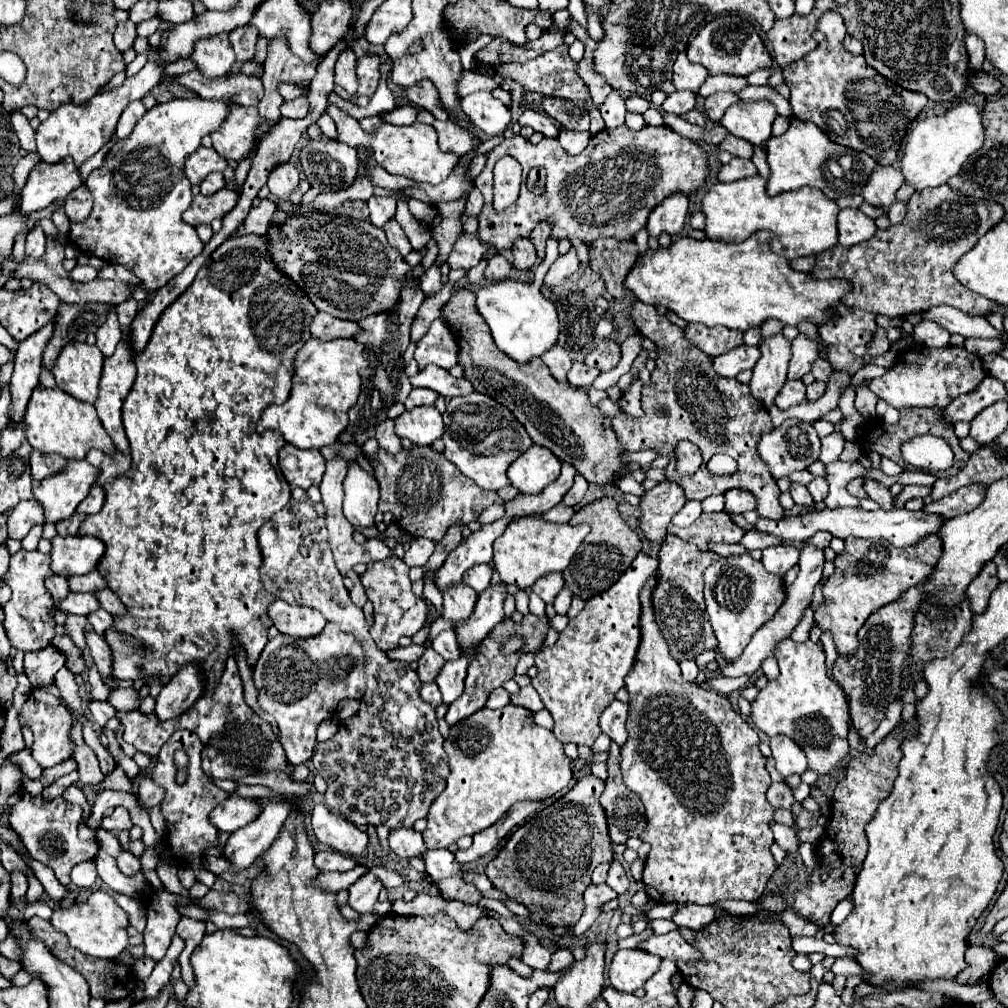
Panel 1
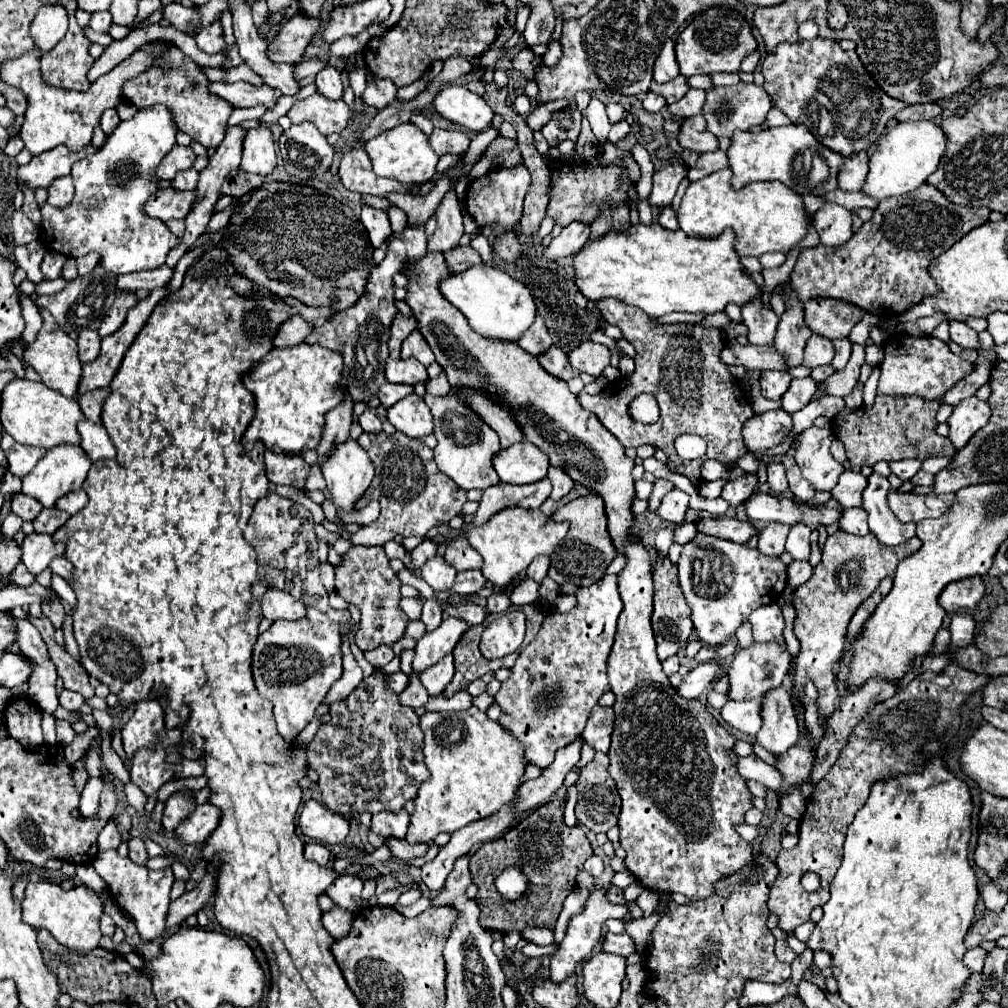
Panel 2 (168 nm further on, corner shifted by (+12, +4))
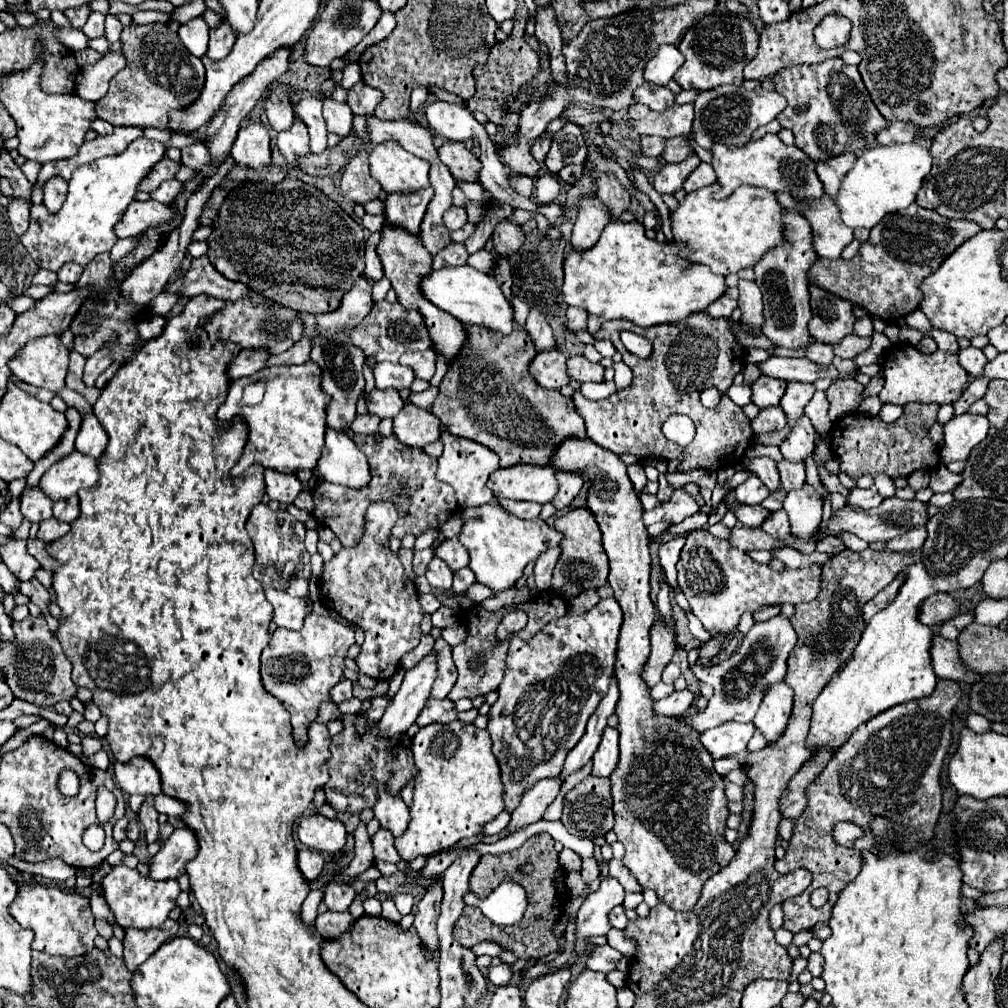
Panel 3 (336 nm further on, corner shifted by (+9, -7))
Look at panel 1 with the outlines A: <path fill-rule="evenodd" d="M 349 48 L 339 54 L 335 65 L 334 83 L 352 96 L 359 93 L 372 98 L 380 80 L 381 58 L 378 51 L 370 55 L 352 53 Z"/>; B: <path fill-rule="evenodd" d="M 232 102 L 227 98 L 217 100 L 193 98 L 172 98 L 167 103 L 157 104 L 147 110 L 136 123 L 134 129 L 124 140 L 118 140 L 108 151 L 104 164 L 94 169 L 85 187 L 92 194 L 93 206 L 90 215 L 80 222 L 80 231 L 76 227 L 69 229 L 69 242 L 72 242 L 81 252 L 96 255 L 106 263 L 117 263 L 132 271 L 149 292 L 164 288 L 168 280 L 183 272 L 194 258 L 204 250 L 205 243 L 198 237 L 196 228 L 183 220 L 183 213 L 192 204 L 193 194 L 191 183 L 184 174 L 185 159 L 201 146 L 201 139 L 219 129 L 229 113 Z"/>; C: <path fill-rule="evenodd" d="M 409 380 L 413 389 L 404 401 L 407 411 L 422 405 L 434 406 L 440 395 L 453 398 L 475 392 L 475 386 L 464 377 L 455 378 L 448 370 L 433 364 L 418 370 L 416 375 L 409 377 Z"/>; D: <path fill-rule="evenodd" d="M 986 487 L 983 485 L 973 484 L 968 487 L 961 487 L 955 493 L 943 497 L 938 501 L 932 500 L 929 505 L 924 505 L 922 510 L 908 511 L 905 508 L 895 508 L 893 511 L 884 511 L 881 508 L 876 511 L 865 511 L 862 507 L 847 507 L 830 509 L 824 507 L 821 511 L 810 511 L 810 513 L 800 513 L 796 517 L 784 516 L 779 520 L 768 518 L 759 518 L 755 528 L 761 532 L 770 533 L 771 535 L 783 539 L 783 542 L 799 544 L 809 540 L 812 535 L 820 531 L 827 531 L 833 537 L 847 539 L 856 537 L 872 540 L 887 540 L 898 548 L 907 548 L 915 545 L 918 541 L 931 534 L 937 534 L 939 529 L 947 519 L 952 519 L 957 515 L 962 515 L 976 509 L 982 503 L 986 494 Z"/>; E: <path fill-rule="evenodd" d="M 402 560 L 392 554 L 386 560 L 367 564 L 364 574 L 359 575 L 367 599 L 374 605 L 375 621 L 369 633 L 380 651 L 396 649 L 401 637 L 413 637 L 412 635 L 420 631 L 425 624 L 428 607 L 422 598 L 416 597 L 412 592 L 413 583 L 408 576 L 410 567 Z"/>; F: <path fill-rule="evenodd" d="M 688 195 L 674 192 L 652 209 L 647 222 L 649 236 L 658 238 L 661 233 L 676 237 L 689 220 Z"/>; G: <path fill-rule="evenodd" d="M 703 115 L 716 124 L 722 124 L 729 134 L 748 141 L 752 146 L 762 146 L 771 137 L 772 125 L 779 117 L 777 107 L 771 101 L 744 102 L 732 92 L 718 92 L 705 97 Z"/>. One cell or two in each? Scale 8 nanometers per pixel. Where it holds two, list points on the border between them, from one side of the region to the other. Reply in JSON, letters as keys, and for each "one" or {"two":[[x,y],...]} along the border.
{"A":{"two":[[358,55],[354,69],[358,81],[357,92]]},"B":"one","C":{"two":[[413,388],[431,388],[439,395]]},"D":{"two":[[920,510],[927,513],[939,513],[947,518]]},"E":"one","F":"one","G":{"two":[[738,99],[723,113],[719,123]]}}

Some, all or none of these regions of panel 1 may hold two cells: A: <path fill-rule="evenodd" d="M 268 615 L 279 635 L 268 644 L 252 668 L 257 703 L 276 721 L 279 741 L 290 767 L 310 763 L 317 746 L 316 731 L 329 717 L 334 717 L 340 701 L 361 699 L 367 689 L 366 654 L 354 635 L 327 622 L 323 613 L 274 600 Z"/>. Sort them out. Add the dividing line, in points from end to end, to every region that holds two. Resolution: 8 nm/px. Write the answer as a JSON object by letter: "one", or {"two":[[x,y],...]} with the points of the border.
{"A":{"two":[[327,622],[313,636],[298,638],[280,634]]}}

